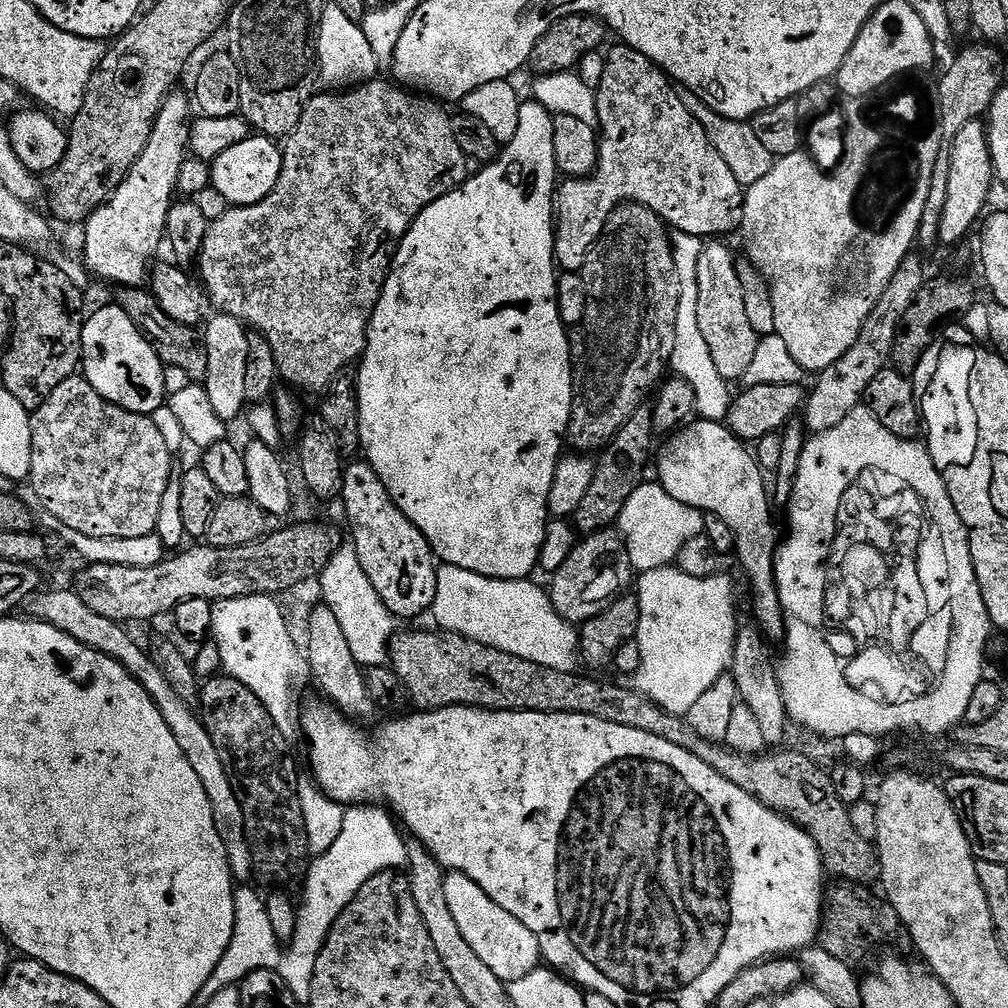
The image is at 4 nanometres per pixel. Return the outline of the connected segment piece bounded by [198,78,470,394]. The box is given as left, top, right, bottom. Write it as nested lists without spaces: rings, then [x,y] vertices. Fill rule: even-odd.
[[[372,79],[366,84],[341,91],[339,94],[313,95],[302,110],[298,126],[292,131],[292,135],[283,141],[282,174],[278,174],[274,190],[257,204],[245,208],[229,207],[228,212],[222,214],[222,218],[209,223],[208,232],[200,247],[199,279],[211,307],[213,304],[217,313],[232,316],[251,329],[255,335],[264,336],[270,344],[270,350],[274,350],[274,362],[280,371],[279,379],[283,383],[285,380],[286,383],[293,384],[288,385],[293,389],[301,388],[304,392],[323,393],[324,389],[347,369],[344,368],[347,364],[355,365],[363,357],[364,348],[368,344],[368,324],[378,306],[378,298],[384,289],[384,279],[392,268],[393,258],[396,257],[397,242],[403,240],[412,223],[420,217],[422,210],[426,210],[426,206],[438,202],[438,198],[459,188],[470,175],[470,160],[464,156],[462,147],[458,146],[458,141],[454,138],[453,117],[448,117],[435,99],[413,94],[395,83],[387,84],[382,79]]]

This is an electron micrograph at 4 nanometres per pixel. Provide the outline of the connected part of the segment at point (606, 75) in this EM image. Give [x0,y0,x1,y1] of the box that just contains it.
[554,43,745,272]

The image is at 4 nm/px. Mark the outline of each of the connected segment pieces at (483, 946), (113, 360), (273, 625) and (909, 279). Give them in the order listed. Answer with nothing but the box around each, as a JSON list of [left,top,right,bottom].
[[445,872,542,982],[82,302,166,416],[210,596,310,738],[802,253,926,433]]

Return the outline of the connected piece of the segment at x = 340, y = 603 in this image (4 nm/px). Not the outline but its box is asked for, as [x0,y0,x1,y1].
[330,545,398,668]

